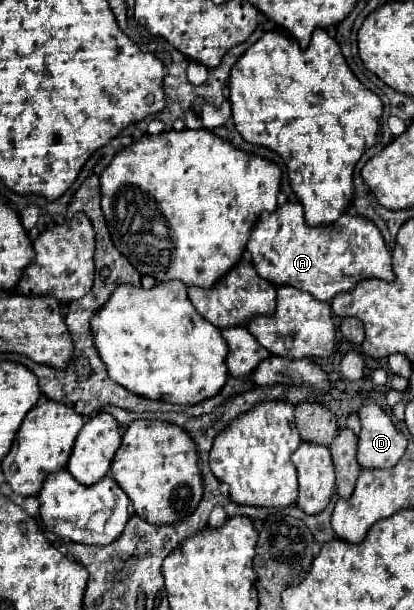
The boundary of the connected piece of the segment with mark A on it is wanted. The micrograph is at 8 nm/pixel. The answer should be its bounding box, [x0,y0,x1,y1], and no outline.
[246,203,394,301]

